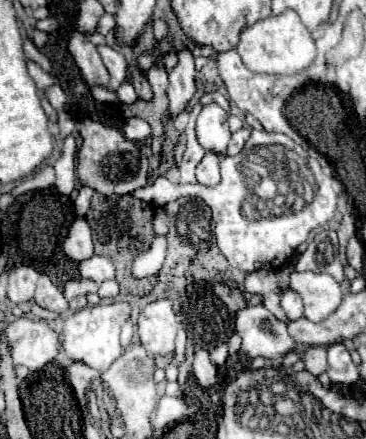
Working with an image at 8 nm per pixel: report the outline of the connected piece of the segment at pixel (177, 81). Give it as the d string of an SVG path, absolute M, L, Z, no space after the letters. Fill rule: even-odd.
M183 48L179 54L179 64L169 72L169 112L173 116L185 112L187 104L191 102L195 94L195 66L193 56L187 48Z

